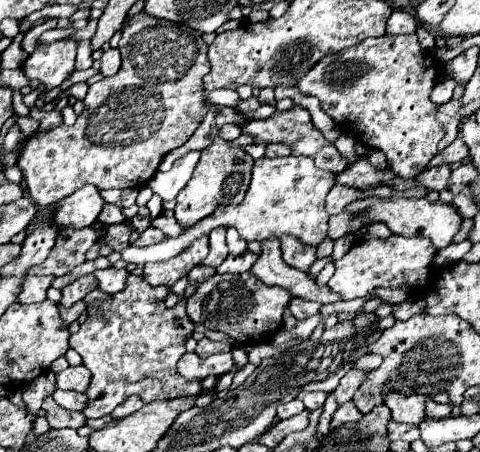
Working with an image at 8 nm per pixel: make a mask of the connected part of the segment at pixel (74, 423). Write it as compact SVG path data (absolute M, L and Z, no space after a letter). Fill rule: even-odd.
M47 397L43 401L43 409L45 409L45 417L49 421L49 425L53 429L61 429L61 427L73 427L73 429L79 429L87 423L87 417L83 413L77 413L77 411L67 411L63 407L59 407L57 403L53 403L51 397Z

